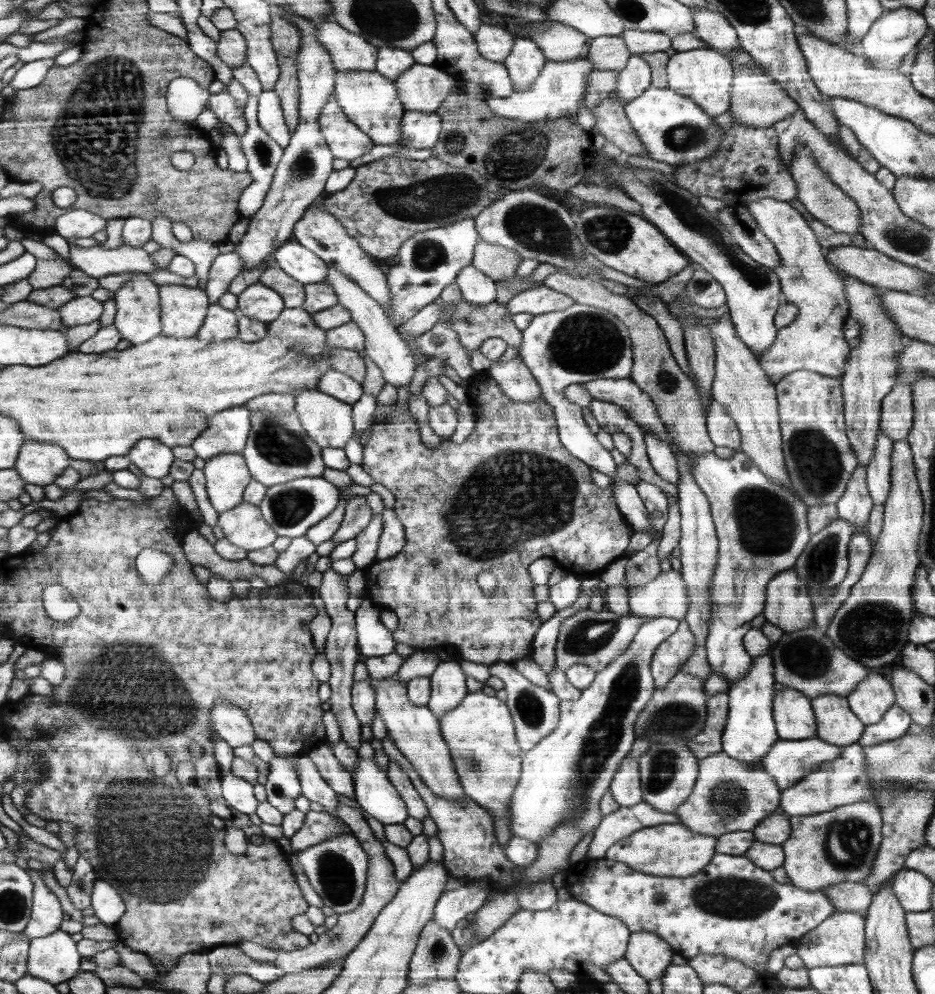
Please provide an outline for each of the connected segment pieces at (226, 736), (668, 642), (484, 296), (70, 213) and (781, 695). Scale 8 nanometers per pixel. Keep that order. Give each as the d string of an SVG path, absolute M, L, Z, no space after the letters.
M219 698L217 708L213 710L213 723L219 736L234 748L250 745L257 739L250 719L227 698Z
M679 620L679 627L654 651L652 657L653 683L656 688L664 688L669 680L677 675L683 664L693 656L697 637L692 632L689 624Z
M470 264L461 272L455 284L459 287L462 300L472 306L488 306L496 302L496 282L473 268Z
M71 208L57 220L54 231L68 238L92 238L100 230L108 230L108 219L86 209Z
M777 686L773 699L773 719L782 740L800 740L817 736L816 713L812 699L798 689Z

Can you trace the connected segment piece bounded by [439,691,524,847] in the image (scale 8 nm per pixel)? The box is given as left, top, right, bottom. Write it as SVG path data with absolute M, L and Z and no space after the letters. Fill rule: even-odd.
M482 691L469 692L461 702L460 706L452 711L445 712L440 718L441 732L450 748L450 757L457 766L458 777L461 778L462 789L466 797L474 800L476 804L482 805L486 812L493 816L496 825L497 841L504 847L511 839L509 802L517 783L521 777L521 761L524 753L516 740L515 726L510 714L509 705L500 701L496 696L488 696Z

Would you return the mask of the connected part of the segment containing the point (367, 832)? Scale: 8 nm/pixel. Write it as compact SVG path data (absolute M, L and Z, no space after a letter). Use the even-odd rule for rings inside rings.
M338 803L336 816L350 828L350 832L352 832L353 836L358 839L360 846L367 854L369 865L367 870L366 888L362 902L360 902L360 905L354 910L337 915L337 923L332 928L329 928L320 934L316 943L310 943L306 948L286 952L282 949L270 949L268 947L260 946L255 942L249 942L249 940L242 944L236 944L236 947L238 947L246 956L249 956L253 961L270 962L278 965L286 973L302 972L316 967L323 967L324 963L333 963L346 956L349 952L352 952L353 948L365 938L366 934L372 930L372 926L376 922L377 916L384 910L385 906L394 899L394 896L396 896L397 892L400 890L401 881L397 880L396 866L384 852L384 846L374 836L367 821L361 815L361 812Z

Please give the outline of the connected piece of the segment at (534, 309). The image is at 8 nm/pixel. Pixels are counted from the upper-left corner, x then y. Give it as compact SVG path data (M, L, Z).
M538 285L521 291L515 295L507 304L510 314L520 312L528 313L530 316L542 315L545 313L564 311L571 308L575 302L570 296Z

